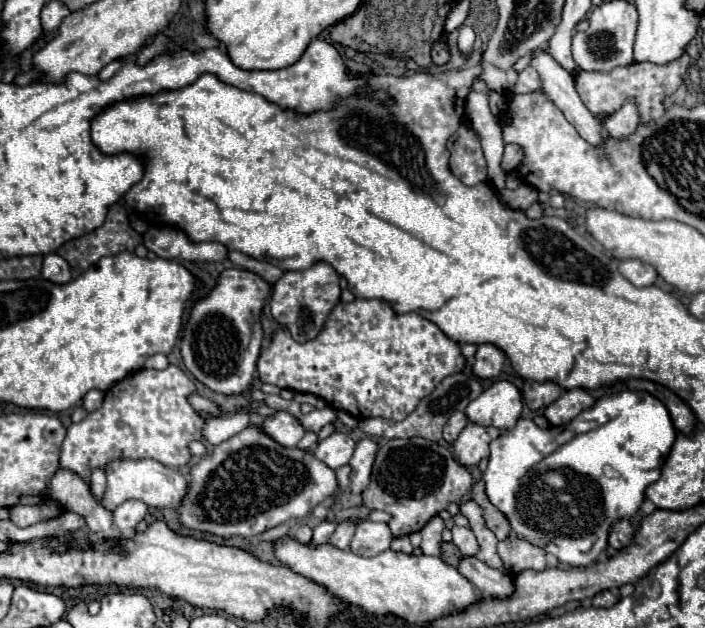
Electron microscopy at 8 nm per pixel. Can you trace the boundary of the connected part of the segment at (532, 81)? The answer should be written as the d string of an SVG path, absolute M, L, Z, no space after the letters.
M526 68L524 72L518 74L518 82L514 86L514 92L522 94L522 92L536 92L536 90L542 90L542 84L538 80L538 72L534 72L534 68Z

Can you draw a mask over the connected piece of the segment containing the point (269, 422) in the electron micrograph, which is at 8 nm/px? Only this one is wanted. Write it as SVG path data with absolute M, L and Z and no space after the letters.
M276 412L274 416L268 416L262 424L260 430L270 436L274 442L286 448L294 448L298 440L304 436L302 424L288 412Z

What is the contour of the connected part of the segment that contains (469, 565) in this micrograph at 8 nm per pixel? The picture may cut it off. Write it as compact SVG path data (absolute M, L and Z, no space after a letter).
M466 556L458 564L458 572L462 572L462 576L466 576L486 600L510 598L514 594L514 576L510 576L510 572L506 572L504 568L494 570L484 562Z

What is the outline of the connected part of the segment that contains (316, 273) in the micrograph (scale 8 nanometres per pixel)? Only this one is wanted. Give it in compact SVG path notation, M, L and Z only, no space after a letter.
M316 262L314 266L298 272L286 272L272 290L272 300L270 300L270 312L278 324L288 326L290 334L298 342L312 340L320 330L334 308L334 304L340 300L340 276L338 272L328 264L328 262Z

